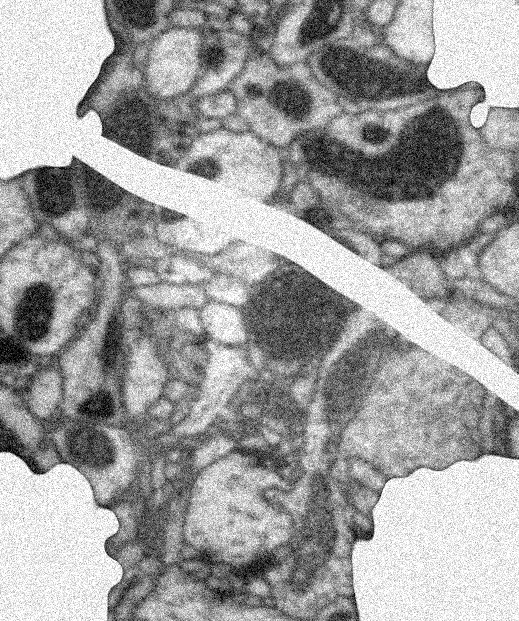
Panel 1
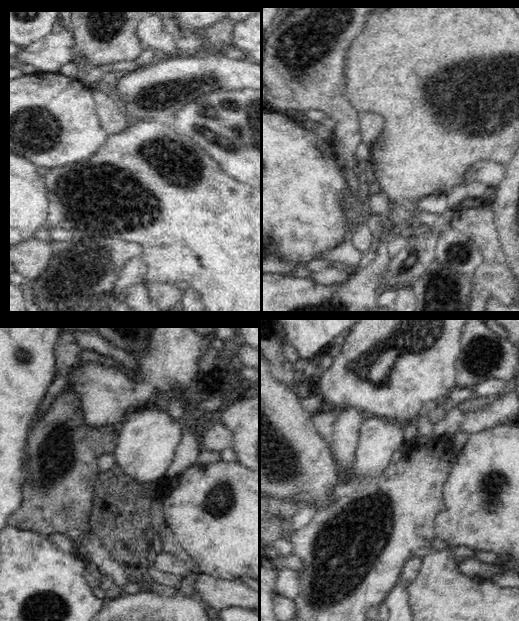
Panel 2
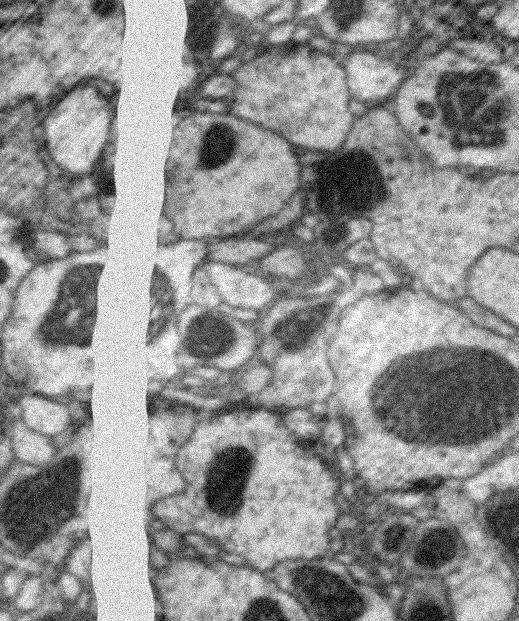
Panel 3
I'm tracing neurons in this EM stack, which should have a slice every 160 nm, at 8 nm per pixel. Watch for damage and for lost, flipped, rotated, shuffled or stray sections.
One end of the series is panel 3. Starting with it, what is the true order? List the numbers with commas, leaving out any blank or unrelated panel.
3, 2, 1

